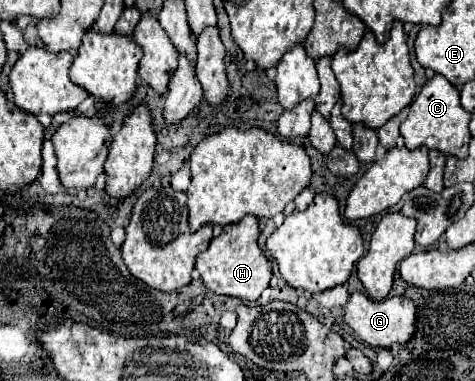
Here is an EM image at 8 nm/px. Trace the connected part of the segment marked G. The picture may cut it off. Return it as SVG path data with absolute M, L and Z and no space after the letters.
M360 292L350 294L344 306L346 324L372 348L390 348L394 342L408 342L414 334L416 308L406 296L390 296L384 300L372 300Z

